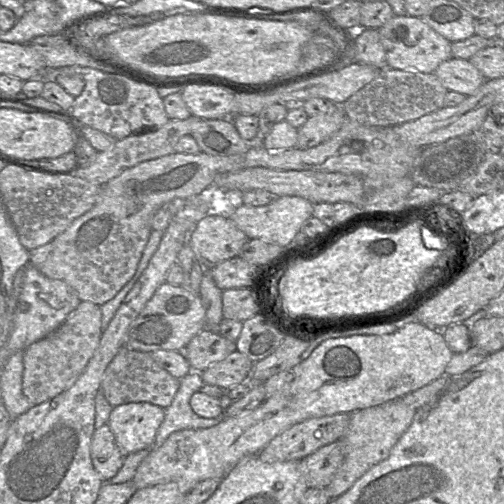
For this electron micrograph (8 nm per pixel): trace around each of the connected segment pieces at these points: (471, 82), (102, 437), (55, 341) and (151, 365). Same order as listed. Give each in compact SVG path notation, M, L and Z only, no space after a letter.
M450 58L442 62L434 74L448 91L464 94L466 97L474 94L486 81L469 60L460 58Z
M109 425L94 430L91 458L94 468L104 482L113 478L121 469L125 454L119 447Z
M81 301L56 330L23 351L22 391L33 405L51 400L79 377L99 345L101 323L100 306Z
M122 347L106 368L101 390L107 401L116 407L131 402L147 402L164 409L169 407L180 387L180 380L163 369L147 352Z

